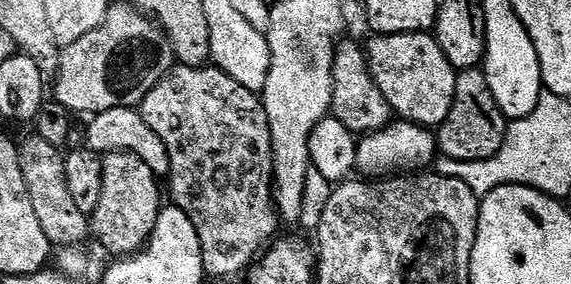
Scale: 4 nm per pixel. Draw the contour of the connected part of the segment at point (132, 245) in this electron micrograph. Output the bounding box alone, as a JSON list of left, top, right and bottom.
[91,152,163,258]

